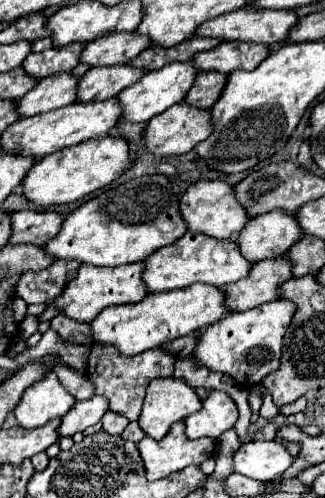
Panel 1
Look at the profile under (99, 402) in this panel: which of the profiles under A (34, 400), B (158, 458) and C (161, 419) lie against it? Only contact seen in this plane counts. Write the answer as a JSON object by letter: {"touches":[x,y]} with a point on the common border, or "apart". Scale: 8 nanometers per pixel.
{"A":{"touches":[68,410]},"B":"apart","C":"apart"}

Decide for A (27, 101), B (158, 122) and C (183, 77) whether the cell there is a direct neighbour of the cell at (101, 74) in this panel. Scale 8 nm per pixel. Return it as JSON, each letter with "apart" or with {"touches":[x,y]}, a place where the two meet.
{"A":{"touches":[76,89]},"B":"apart","C":{"touches":[129,85]}}

